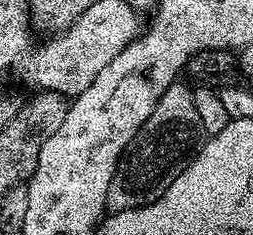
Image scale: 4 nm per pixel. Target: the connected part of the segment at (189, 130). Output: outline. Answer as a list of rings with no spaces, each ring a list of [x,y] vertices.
[[[184,81],[171,83],[162,93],[154,113],[142,125],[131,145],[120,156],[114,177],[108,190],[108,207],[113,212],[148,207],[158,201],[170,189],[177,171],[193,158],[202,143],[202,128],[198,121],[198,109],[194,109],[193,88]]]

